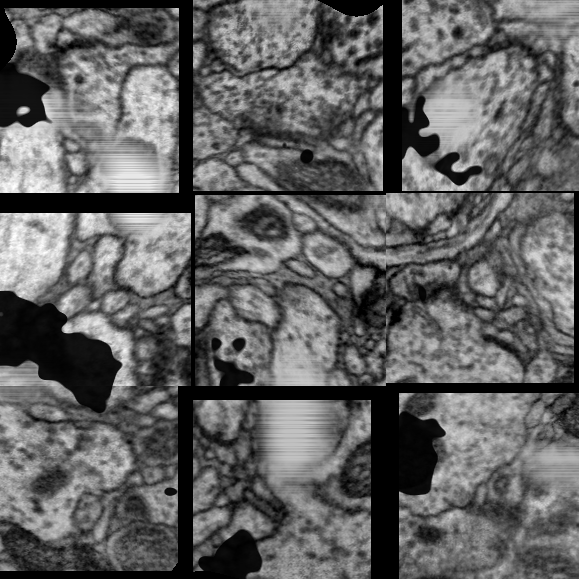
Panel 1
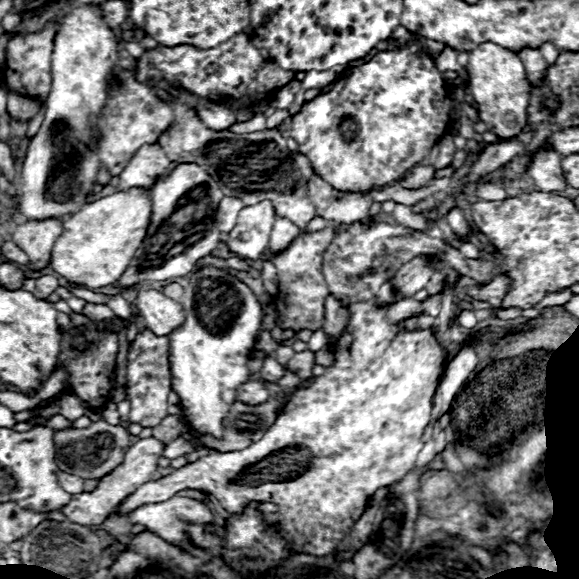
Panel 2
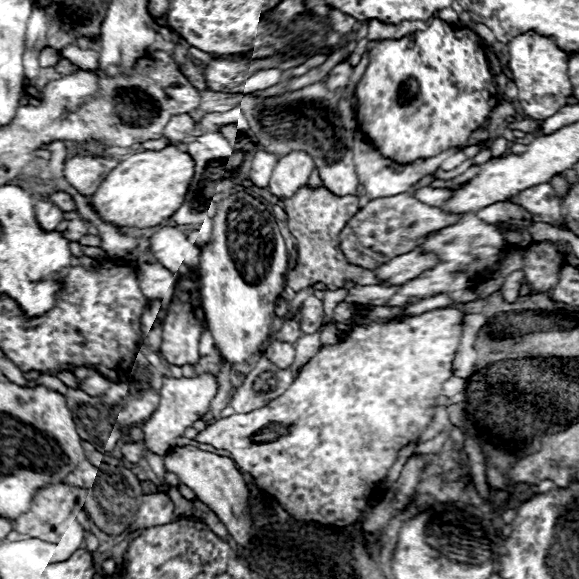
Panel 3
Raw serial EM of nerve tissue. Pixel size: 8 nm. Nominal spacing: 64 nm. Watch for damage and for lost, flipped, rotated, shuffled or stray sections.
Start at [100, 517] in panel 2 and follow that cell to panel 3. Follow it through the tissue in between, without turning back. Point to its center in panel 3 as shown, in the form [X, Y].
[184, 402]

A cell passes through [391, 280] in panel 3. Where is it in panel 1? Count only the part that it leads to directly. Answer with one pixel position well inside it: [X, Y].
[484, 278]

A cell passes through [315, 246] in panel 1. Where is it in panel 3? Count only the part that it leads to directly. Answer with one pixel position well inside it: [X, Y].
[290, 175]

